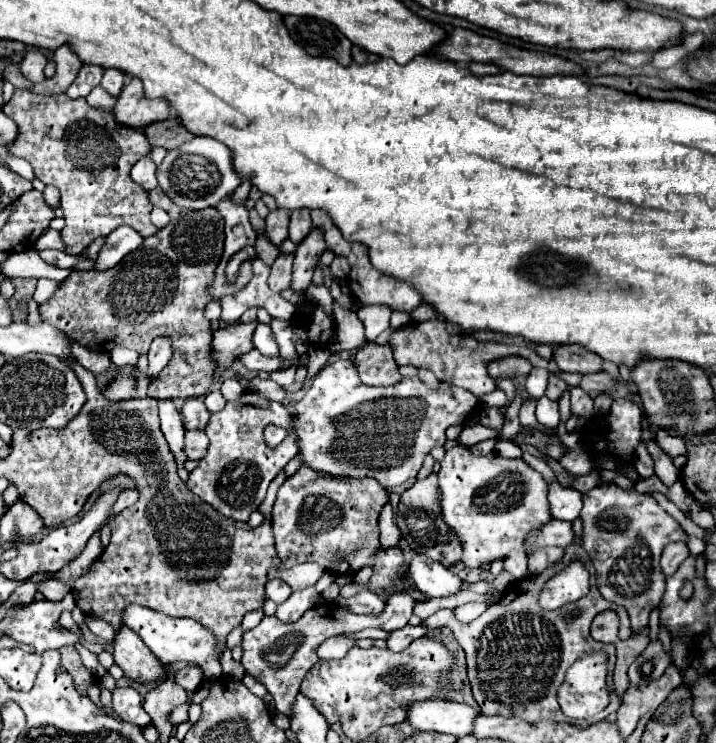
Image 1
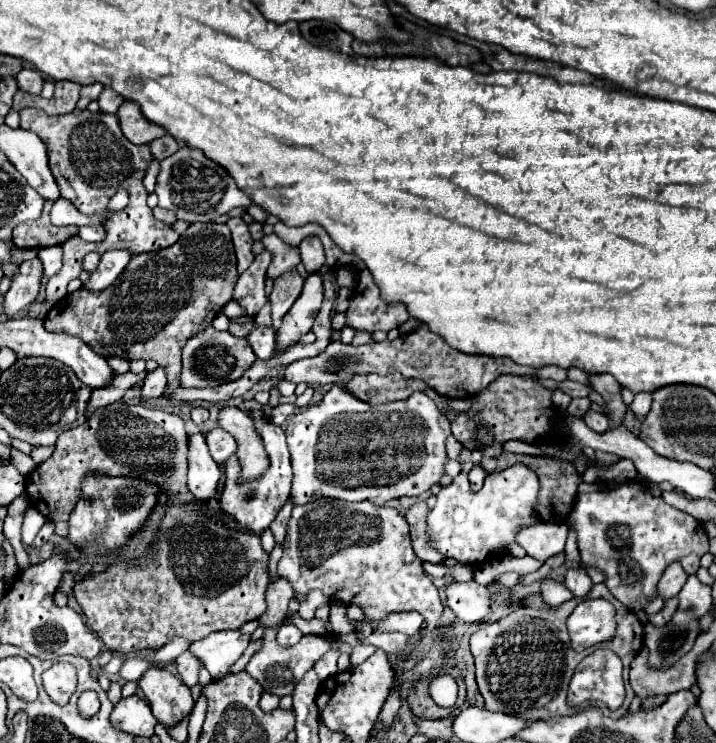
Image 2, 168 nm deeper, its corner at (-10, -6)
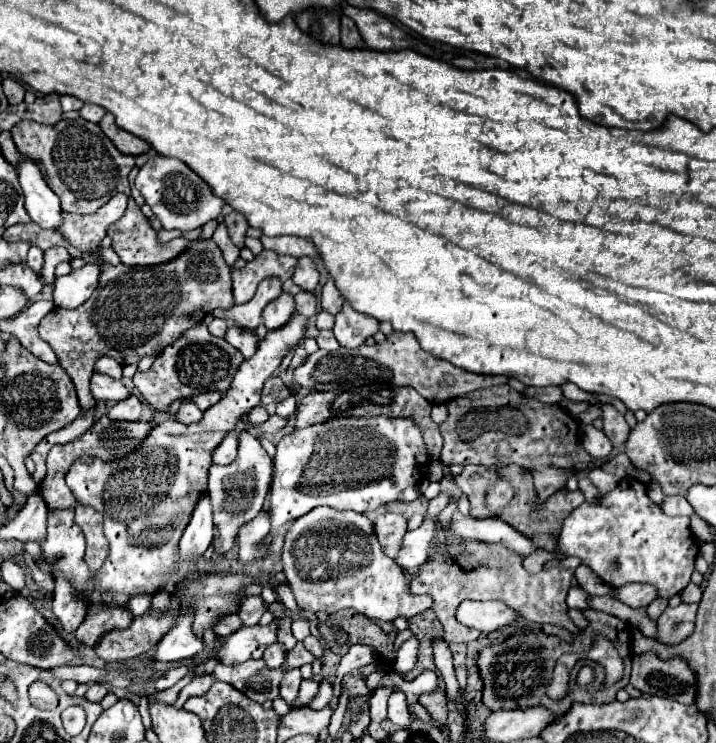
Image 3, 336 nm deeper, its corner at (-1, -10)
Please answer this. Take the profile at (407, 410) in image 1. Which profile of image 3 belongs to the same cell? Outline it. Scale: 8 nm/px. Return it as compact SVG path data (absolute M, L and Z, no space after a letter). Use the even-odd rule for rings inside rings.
M339 416L329 418L327 422L315 424L313 432L289 432L277 444L275 454L275 472L271 484L271 524L273 528L291 522L317 506L329 506L335 510L353 510L353 512L373 512L381 504L395 502L399 494L407 488L417 488L423 476L429 470L429 454L425 446L423 432L415 426L413 418L387 418L387 416L369 416L369 418L351 418Z

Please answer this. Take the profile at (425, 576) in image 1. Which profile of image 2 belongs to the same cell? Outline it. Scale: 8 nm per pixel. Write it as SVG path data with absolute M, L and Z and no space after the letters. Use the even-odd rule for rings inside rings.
M452 582L446 586L450 610L466 624L480 624L490 612L490 592L486 586L470 582Z

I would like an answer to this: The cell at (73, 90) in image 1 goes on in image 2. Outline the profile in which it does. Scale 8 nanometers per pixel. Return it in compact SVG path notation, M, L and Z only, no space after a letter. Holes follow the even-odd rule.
M92 84L92 86L84 86L80 90L80 100L78 100L78 108L84 110L92 100L98 98L98 94L102 92L102 86L100 84Z

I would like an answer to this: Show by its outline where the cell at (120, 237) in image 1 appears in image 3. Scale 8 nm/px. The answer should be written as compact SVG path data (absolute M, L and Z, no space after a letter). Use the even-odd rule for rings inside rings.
M85 264L67 276L61 276L53 284L53 302L61 308L81 306L99 284L99 264Z

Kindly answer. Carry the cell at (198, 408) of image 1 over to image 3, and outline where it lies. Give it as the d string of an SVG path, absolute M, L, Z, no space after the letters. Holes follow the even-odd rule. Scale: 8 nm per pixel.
M185 402L185 404L179 408L179 412L175 414L175 418L177 418L179 422L183 422L183 424L193 424L193 422L199 422L199 420L203 418L203 412L201 412L195 404Z

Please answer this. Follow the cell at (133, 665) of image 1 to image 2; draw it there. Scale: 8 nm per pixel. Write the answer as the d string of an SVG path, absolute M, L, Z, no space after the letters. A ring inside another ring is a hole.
M164 668L148 670L148 674L140 678L138 686L146 696L154 718L164 726L180 724L194 710L190 688Z

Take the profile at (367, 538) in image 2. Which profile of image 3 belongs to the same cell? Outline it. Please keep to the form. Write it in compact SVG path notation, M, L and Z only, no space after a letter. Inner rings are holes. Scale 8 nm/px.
M313 508L303 518L297 518L287 530L281 562L289 588L303 610L311 610L311 612L323 610L327 614L333 614L343 608L353 608L371 620L393 622L397 616L413 618L415 614L431 608L433 604L429 596L411 594L409 576L393 558L387 558L387 554L383 554L383 548L375 538L373 522L365 514L339 512L333 508Z

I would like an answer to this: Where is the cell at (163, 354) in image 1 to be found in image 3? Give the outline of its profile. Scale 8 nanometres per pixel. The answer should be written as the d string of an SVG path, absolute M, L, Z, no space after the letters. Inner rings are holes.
M131 394L131 398L125 398L123 402L117 402L111 410L109 410L109 418L111 420L139 420L141 418L141 410L143 410L143 402L137 394Z

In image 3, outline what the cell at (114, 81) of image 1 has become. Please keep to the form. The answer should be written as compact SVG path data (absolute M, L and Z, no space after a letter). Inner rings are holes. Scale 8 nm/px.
M85 104L81 110L79 110L79 116L89 120L89 122L99 122L103 118L105 110L101 106L95 106L95 104Z

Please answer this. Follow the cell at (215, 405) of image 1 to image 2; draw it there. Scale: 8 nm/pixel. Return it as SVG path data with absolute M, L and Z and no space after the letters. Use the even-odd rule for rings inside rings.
M230 406L220 412L218 424L224 430L232 432L238 442L236 456L242 466L238 482L242 484L242 482L260 478L268 468L268 454L266 454L266 448L262 444L262 438L258 434L252 418L246 412L238 410L236 406Z

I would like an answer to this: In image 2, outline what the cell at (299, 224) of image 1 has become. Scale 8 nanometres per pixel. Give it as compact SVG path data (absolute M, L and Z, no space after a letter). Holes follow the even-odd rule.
M306 238L298 246L298 250L300 250L302 264L306 266L306 272L308 274L314 274L314 272L322 272L324 270L326 258L324 258L324 250L322 250L318 238Z

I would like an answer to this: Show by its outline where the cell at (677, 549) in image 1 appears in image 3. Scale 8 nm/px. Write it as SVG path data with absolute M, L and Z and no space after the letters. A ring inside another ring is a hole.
M631 584L631 586L617 588L617 598L623 604L637 610L637 608L649 606L657 598L657 590L655 586L647 586L647 584Z

